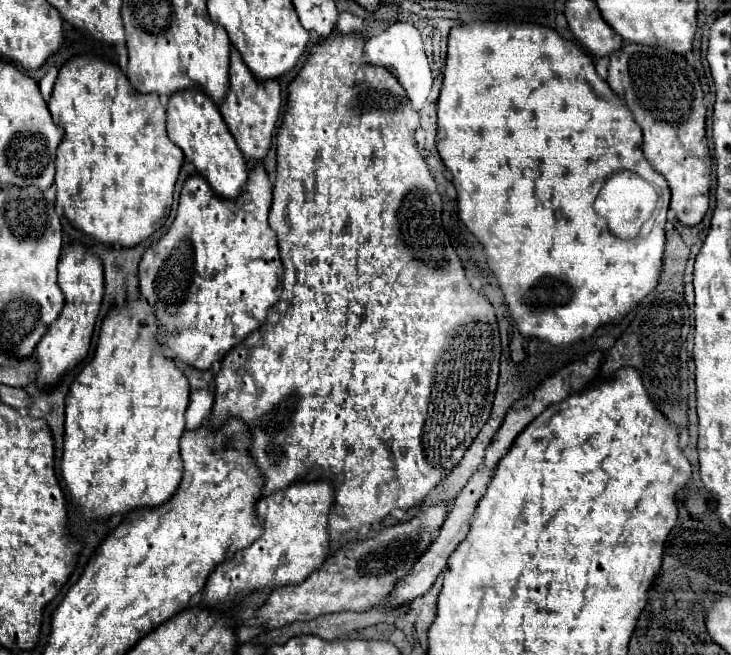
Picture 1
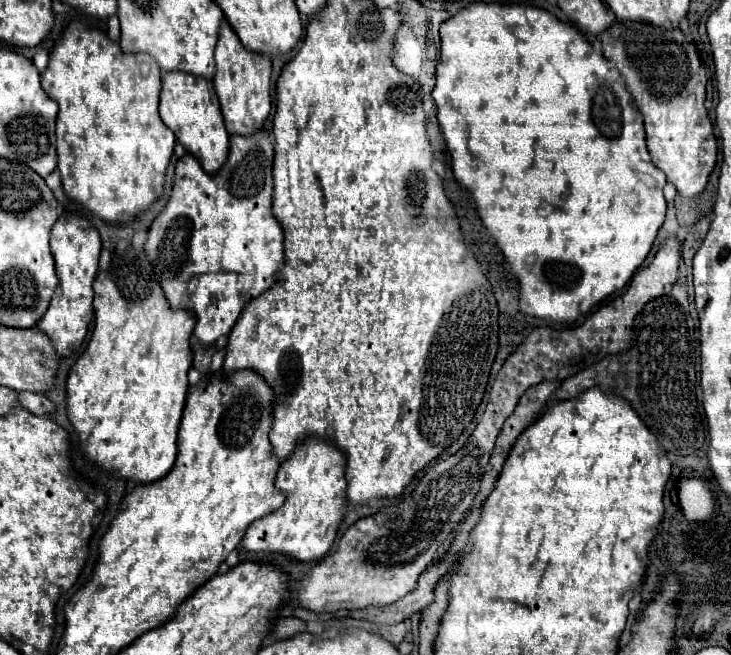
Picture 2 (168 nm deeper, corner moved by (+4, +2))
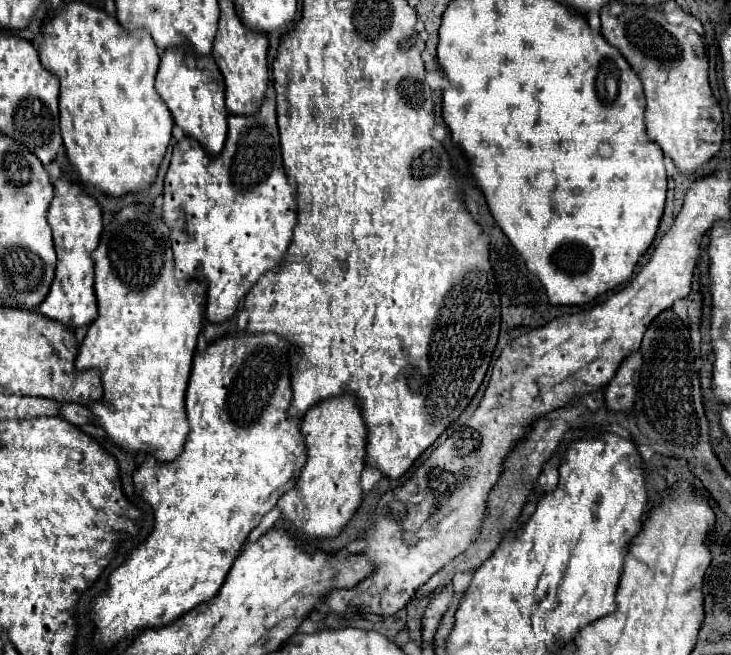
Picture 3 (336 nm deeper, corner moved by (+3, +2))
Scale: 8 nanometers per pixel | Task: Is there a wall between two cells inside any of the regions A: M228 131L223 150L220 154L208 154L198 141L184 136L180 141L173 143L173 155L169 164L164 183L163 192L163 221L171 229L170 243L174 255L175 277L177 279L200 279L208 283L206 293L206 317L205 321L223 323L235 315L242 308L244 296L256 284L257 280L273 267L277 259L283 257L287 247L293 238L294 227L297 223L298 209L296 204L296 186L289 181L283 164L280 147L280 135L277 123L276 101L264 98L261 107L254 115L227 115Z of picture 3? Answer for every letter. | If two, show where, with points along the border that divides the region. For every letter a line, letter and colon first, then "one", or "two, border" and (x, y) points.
A: one

